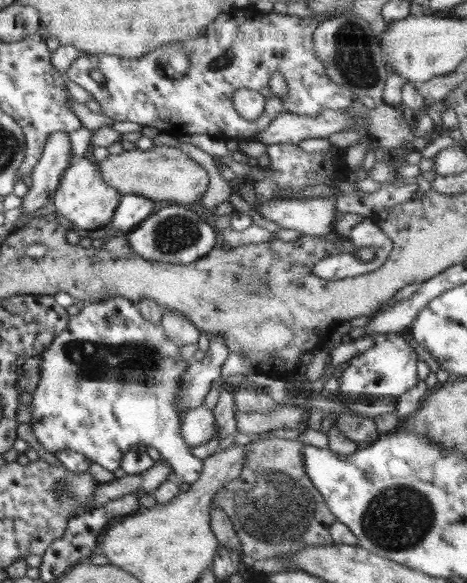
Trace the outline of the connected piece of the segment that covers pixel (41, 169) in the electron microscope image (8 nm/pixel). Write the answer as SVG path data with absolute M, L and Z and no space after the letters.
M68 133L50 134L38 163L33 166L32 187L22 198L21 216L46 205L49 195L58 187L60 178L70 163L73 162Z

